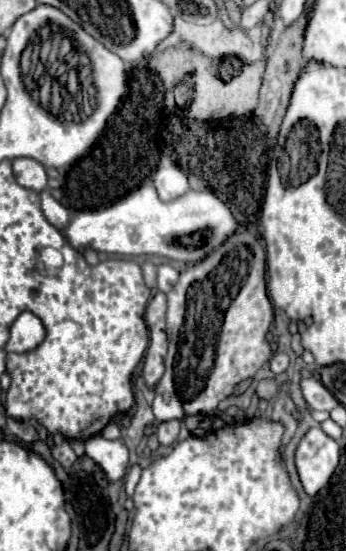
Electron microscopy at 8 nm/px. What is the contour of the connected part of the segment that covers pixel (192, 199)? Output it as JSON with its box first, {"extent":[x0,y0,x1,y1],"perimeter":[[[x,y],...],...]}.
{"extent":[63,172,237,263],"perimeter":[[[154,172],[111,207],[77,213],[63,231],[69,243],[79,253],[95,249],[115,255],[159,255],[175,261],[197,263],[237,231],[237,219],[213,191],[187,191],[183,197],[165,203],[157,197],[153,176]]]}

